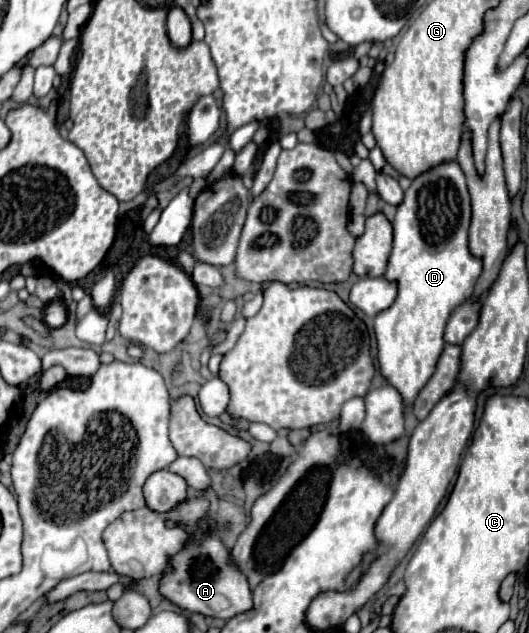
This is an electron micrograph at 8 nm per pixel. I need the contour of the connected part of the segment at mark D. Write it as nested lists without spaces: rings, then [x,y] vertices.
[[[457,162],[441,164],[411,180],[403,202],[397,206],[397,214],[393,220],[393,252],[385,278],[395,280],[395,284],[399,284],[399,292],[395,304],[375,316],[373,328],[377,338],[379,372],[387,380],[387,384],[391,384],[403,396],[403,406],[407,410],[411,406],[411,400],[415,400],[415,396],[419,394],[419,388],[423,388],[423,384],[427,384],[427,380],[431,378],[431,372],[435,372],[435,364],[445,346],[443,332],[451,312],[459,308],[459,304],[471,300],[475,282],[481,274],[481,260],[471,256],[467,248],[469,220],[471,204],[467,182]]]

